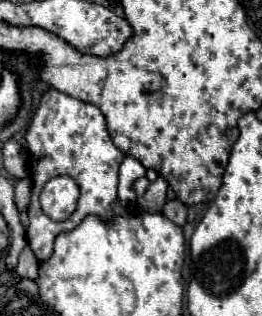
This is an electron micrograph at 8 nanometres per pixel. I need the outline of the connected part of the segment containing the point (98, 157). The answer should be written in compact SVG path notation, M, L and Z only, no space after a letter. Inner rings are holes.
M47 90L41 96L37 110L31 116L29 128L25 132L27 142L27 166L31 170L31 204L29 204L29 226L27 226L27 244L37 256L39 262L47 262L51 258L55 234L63 230L73 230L87 218L87 214L99 214L99 218L113 218L113 202L117 200L117 174L125 154L111 142L103 112L93 106L85 104L77 98L69 98L67 94L59 94L57 90ZM55 176L71 176L79 188L81 198L77 202L77 212L67 222L53 222L49 216L43 214L39 206L39 192L43 186Z

